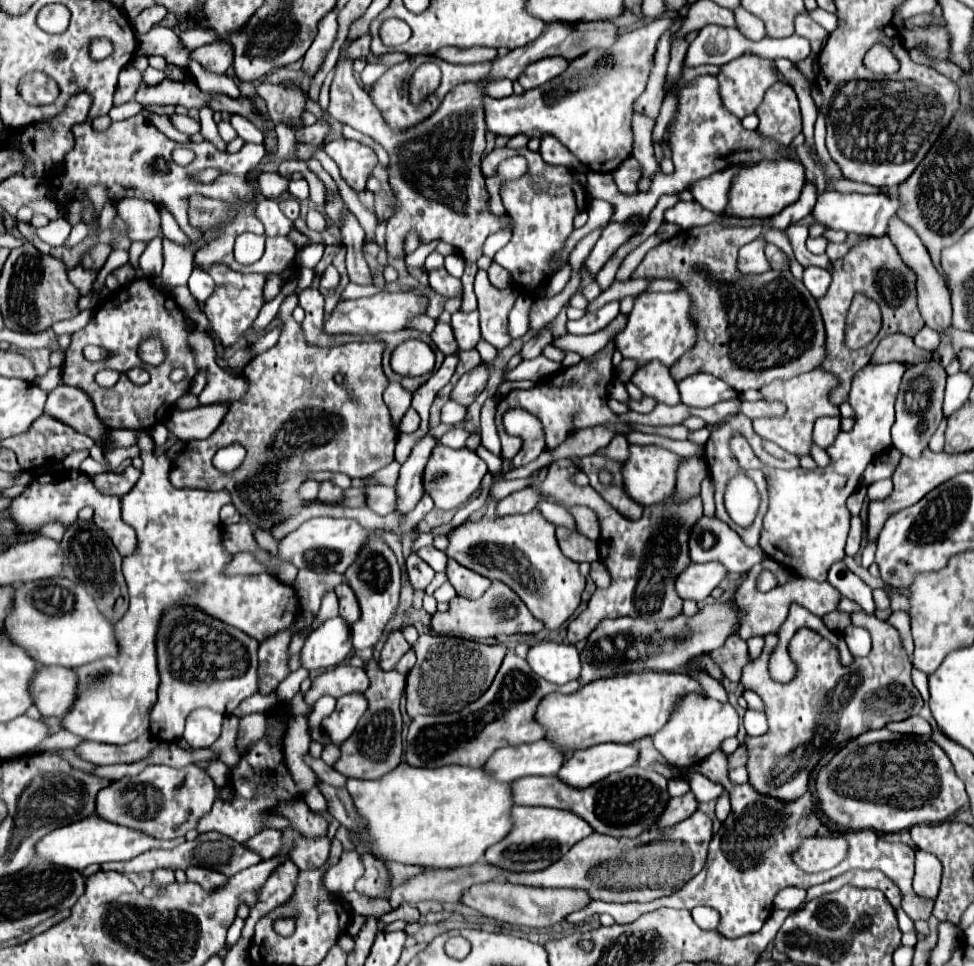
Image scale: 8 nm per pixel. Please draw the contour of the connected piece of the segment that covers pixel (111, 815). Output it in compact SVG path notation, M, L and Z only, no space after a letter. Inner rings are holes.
M153 764L137 776L125 776L101 788L95 802L95 814L107 822L141 830L157 840L173 840L197 828L197 822L209 814L215 802L215 784L211 776L195 764L171 768Z

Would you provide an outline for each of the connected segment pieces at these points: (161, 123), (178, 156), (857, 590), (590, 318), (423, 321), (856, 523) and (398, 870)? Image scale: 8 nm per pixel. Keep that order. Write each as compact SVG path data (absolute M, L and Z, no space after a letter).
M143 110L143 114L165 134L165 136L169 136L169 138L173 138L173 140L177 140L177 142L189 142L191 140L191 136L189 134L183 134L183 132L179 132L173 124L171 124L171 120L169 120L169 116L159 116L159 114L151 114L149 110Z
M175 148L173 150L173 160L177 160L179 166L189 166L195 160L195 154L187 148Z
M837 562L831 566L829 570L829 584L835 586L843 596L859 602L863 606L865 614L873 614L875 612L875 604L873 604L873 596L871 596L871 588L857 576L853 574L845 562Z
M619 300L605 304L597 312L587 312L581 320L567 322L567 334L593 334L601 328L605 328L615 316L619 314Z
M421 314L421 316L413 318L413 322L409 322L409 328L421 330L421 332L425 332L425 334L431 334L431 330L435 328L435 320L429 318L427 314Z
M853 516L845 554L847 556L855 556L859 552L859 548L861 548L861 542L863 542L863 520L861 520L861 516Z
M389 864L389 872L393 878L393 886L403 884L405 880L409 880L415 874L421 874L423 868L421 866L405 866L405 864Z

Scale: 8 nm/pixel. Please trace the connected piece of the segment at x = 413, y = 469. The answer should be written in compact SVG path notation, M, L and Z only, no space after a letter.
M431 436L421 438L415 444L415 448L411 450L411 456L407 458L407 462L401 466L399 480L395 486L395 490L397 490L397 512L395 514L401 518L405 514L409 514L423 496L421 474L423 474L423 468L427 464L427 458L429 458L433 446L437 446L437 442Z

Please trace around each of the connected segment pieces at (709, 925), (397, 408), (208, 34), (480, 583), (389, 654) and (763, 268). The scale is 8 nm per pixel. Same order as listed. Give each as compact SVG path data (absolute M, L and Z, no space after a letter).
M693 908L691 916L693 916L693 920L697 922L699 928L705 928L705 930L715 930L717 928L719 916L715 914L713 908Z
M389 382L383 400L391 412L391 422L393 422L393 430L399 432L399 422L405 416L405 412L411 406L411 392L407 392L399 382Z
M193 28L193 30L181 32L179 38L185 48L195 50L195 48L199 48L203 44L213 42L215 40L215 32L213 30L207 30L207 28Z
M451 558L447 560L445 574L447 574L447 580L453 584L453 588L457 590L457 594L465 598L479 598L489 588L489 582L491 582L489 578L467 570L459 562L453 562Z
M389 630L387 632L387 642L381 650L381 668L383 670L393 670L393 666L399 662L399 658L409 650L411 646L407 644L407 640L403 638L403 634L399 630Z
M757 238L739 250L739 270L743 274L763 274L771 268L765 258L765 246L767 242Z

